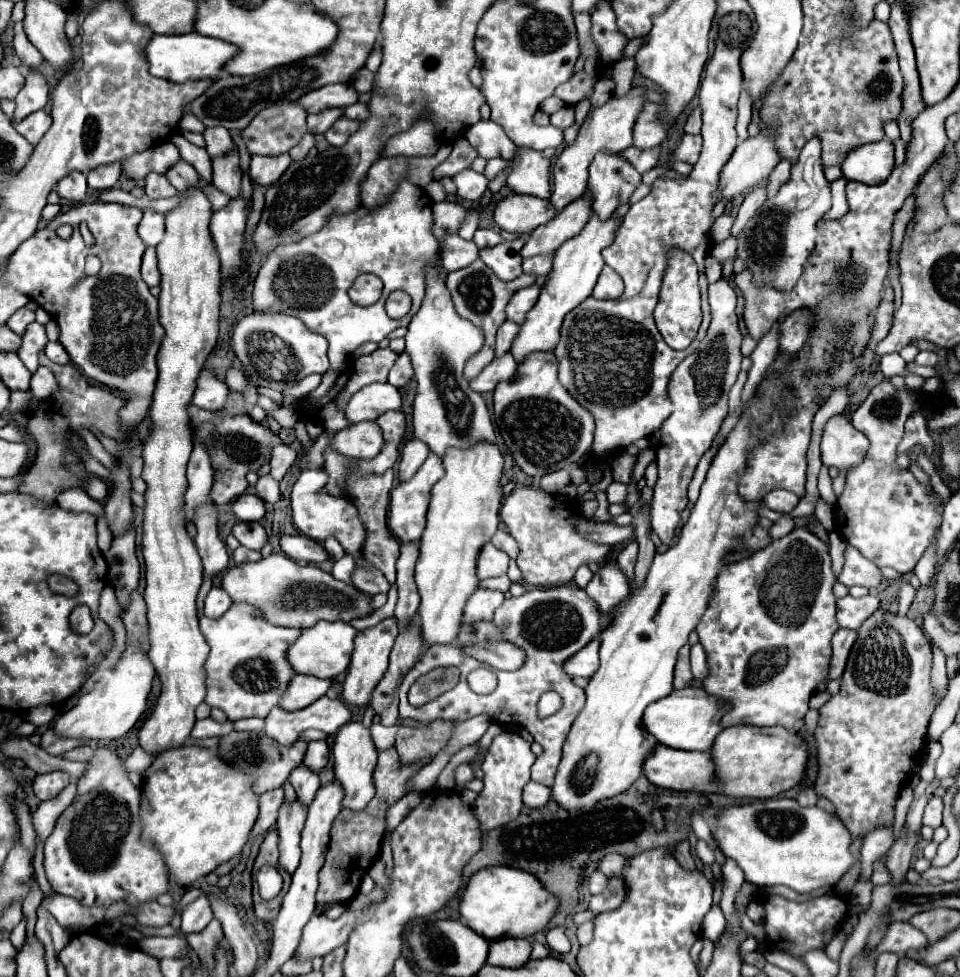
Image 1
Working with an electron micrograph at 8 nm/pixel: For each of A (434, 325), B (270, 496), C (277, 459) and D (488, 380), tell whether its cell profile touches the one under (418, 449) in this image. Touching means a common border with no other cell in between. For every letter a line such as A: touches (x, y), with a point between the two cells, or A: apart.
A: touches (422, 441)
B: apart
C: apart
D: apart

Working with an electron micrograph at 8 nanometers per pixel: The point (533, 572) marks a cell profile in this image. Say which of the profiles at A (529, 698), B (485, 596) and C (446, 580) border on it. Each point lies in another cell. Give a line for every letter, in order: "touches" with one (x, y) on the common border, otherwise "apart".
A: touches (549, 587)
B: apart
C: touches (498, 512)

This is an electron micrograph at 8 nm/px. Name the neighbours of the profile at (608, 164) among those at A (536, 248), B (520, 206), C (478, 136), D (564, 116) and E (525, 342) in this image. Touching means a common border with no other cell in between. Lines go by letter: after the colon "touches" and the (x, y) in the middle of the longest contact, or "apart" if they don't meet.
A: touches (591, 202)
B: apart
C: apart
D: apart
E: touches (599, 218)

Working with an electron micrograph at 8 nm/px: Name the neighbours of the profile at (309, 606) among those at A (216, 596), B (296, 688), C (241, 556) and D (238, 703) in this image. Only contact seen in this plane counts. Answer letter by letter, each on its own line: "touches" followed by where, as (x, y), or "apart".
A: touches (227, 593)
B: apart
C: touches (249, 562)
D: touches (264, 616)

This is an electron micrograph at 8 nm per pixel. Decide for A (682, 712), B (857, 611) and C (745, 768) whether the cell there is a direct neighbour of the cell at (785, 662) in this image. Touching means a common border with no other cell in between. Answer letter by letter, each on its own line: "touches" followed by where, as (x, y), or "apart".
A: touches (722, 699)
B: touches (835, 614)
C: touches (761, 726)

